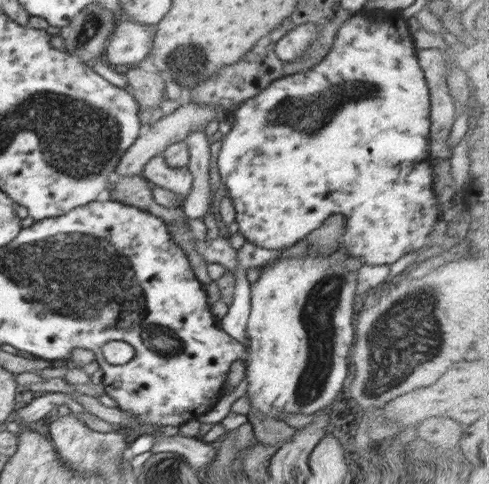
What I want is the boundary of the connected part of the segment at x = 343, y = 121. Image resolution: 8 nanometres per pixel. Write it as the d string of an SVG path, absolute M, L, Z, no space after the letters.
M373 9L364 14L354 14L346 19L337 30L333 45L328 54L307 71L291 73L280 77L265 87L256 96L245 100L240 108L232 115L231 130L224 135L224 143L218 155L218 172L221 183L226 190L224 195L230 196L236 211L235 224L246 241L253 242L262 248L283 250L296 242L306 238L312 230L320 228L322 223L331 214L342 214L348 219L346 231L339 239L342 242L341 250L346 248L350 256L358 256L364 265L383 265L396 262L408 252L417 251L426 244L430 231L443 211L437 207L436 196L432 193L438 177L434 176L431 168L429 153L431 133L431 100L424 71L417 59L417 52L413 36L408 31L407 19L399 9Z

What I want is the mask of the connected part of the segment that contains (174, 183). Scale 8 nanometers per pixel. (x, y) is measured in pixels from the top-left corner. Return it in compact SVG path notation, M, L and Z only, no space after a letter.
M162 154L151 158L143 168L142 176L147 179L153 187L162 187L178 194L184 198L191 192L193 176L183 170L170 168Z

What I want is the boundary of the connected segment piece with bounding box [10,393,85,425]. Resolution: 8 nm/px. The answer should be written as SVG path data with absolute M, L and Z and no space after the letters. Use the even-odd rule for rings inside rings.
M47 393L41 397L27 400L23 403L24 410L22 410L22 403L20 403L10 420L20 425L29 425L44 418L48 412L54 410L54 407L58 408L62 404L68 406L74 413L85 411L85 408L76 399L68 397L66 393ZM22 420L25 424L22 424Z

